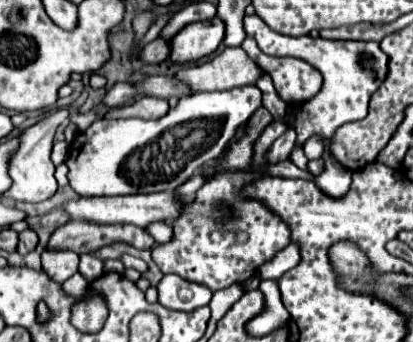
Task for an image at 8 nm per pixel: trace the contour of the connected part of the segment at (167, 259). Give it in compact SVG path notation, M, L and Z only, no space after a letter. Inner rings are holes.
M238 171L238 173L220 173L220 175L210 177L208 183L196 193L196 199L192 203L188 203L184 207L182 215L174 221L174 225L172 225L174 227L174 239L170 243L166 243L166 245L156 245L152 249L152 259L160 267L160 271L162 273L180 275L182 279L188 279L188 281L194 281L194 283L202 283L202 285L210 287L212 291L218 291L218 289L226 289L226 287L230 287L234 283L244 283L248 277L258 273L262 263L270 261L278 251L282 251L290 243L288 225L284 221L280 221L274 213L270 213L262 203L238 195L242 185L246 185L246 183L258 179L258 177L262 177L262 175L260 173L242 173L242 171ZM222 199L224 201L234 199L234 205L236 205L232 219L226 219L226 223L220 221L218 213L212 215L212 203L218 203ZM238 229L242 229L248 235L248 239L242 241L242 243L234 239L234 231L238 231Z

